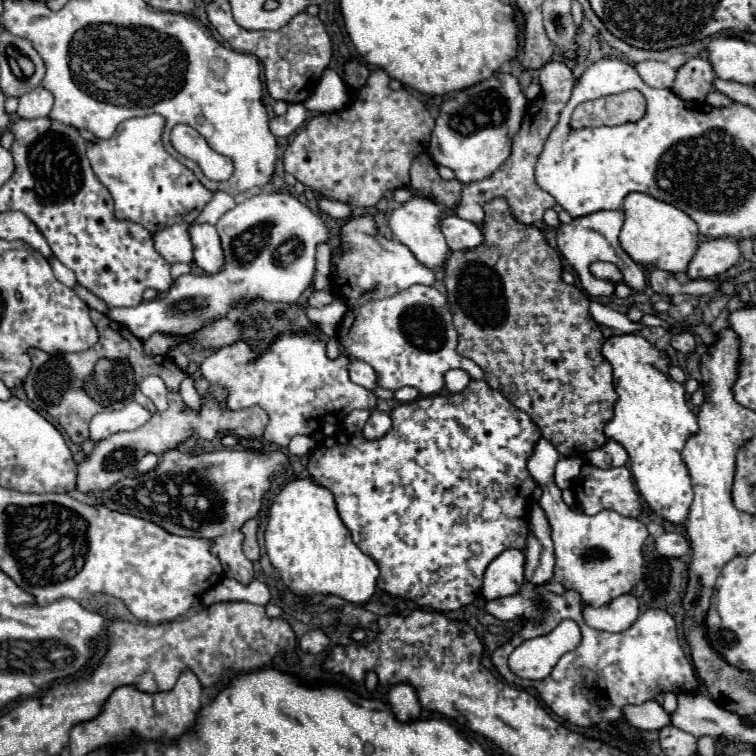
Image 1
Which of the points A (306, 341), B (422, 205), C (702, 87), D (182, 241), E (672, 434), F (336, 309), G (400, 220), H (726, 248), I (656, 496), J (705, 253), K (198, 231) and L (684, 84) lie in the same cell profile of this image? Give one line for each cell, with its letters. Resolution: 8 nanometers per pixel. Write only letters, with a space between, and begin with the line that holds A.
A
B G
C L
D
E I
F
H J
K

